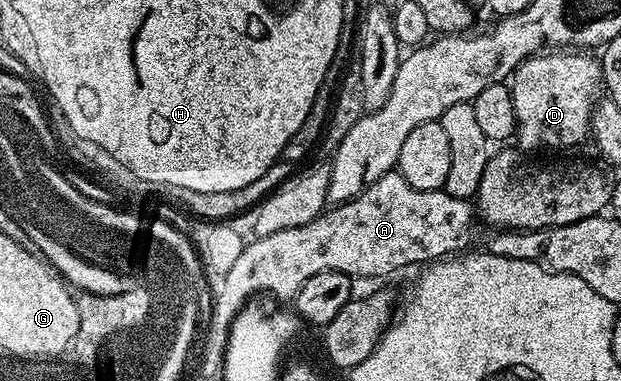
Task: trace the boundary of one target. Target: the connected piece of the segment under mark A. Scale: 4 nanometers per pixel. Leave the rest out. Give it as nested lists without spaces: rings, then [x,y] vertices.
[[[393,169],[378,177],[378,181],[350,201],[337,203],[325,210],[305,227],[284,229],[282,233],[270,233],[270,237],[261,239],[253,238],[252,243],[244,246],[234,264],[232,279],[228,279],[228,299],[242,299],[248,303],[259,291],[269,291],[280,299],[291,300],[300,292],[302,285],[314,277],[314,273],[337,271],[353,277],[361,275],[364,279],[376,279],[379,275],[394,274],[399,267],[412,267],[415,263],[428,265],[463,252],[463,247],[472,239],[476,223],[478,219],[469,200],[450,197],[450,193],[442,189],[414,189],[414,185],[406,182],[399,170]]]

